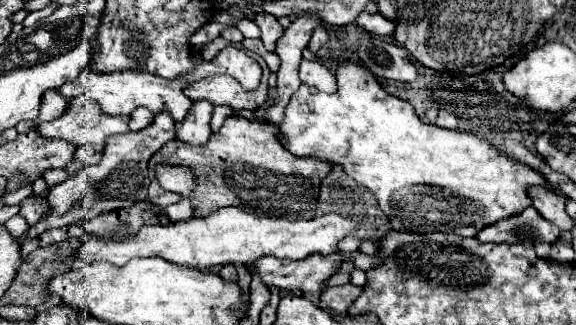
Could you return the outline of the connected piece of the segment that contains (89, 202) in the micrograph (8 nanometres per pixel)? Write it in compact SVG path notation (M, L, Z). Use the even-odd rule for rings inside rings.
M156 115L152 125L148 125L146 129L138 131L138 133L124 133L124 135L114 135L112 139L108 139L108 145L104 149L102 161L98 165L90 165L84 167L78 175L66 179L64 183L56 185L50 189L48 195L48 203L52 207L52 211L48 213L48 217L44 217L38 227L30 227L28 233L24 237L20 237L18 241L22 243L24 239L32 239L36 235L42 235L48 229L56 229L56 227L66 227L72 225L78 219L92 219L96 215L120 209L120 207L130 207L136 203L146 201L146 191L148 191L148 159L168 141L172 141L176 137L176 125L172 123L170 115Z

